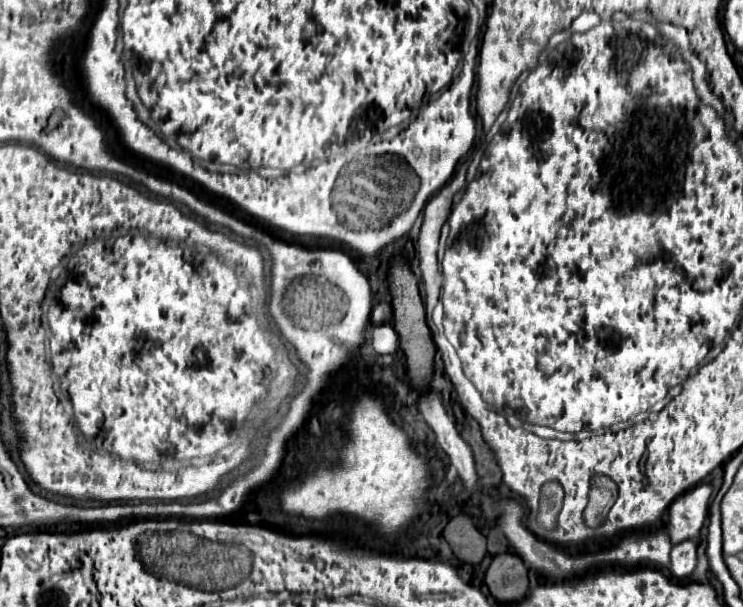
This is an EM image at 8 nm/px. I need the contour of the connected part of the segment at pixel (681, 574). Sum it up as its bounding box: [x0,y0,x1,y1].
[670,541,697,579]

